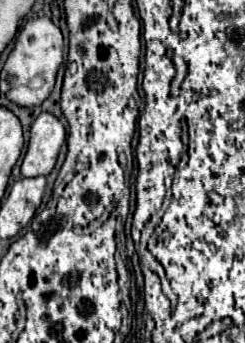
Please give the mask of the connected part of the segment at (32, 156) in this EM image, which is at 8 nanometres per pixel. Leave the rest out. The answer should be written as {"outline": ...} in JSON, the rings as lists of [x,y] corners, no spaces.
{"outline":[[[41,112],[31,128],[31,138],[21,164],[23,176],[25,178],[47,176],[57,162],[65,136],[67,134],[63,124],[53,114]]]}

